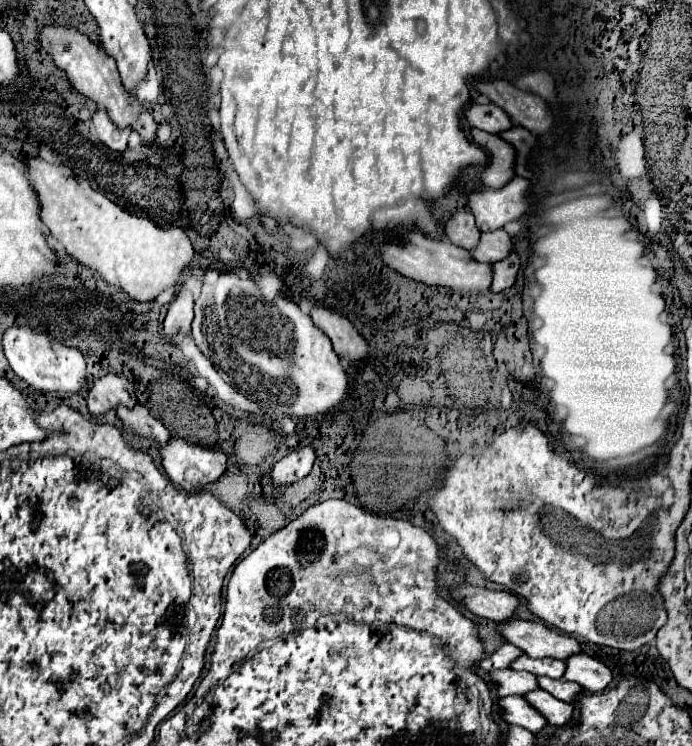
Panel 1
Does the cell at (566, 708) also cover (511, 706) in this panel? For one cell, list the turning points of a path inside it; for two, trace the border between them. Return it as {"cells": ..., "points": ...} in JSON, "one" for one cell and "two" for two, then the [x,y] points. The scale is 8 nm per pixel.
{"cells":"two","points":[[523,697],[540,715],[544,716],[544,719],[549,724]]}

